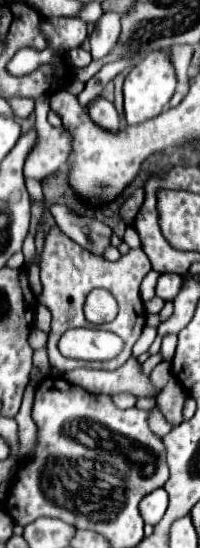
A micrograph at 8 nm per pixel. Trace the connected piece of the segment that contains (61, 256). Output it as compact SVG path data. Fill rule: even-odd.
M57 226L47 234L45 238L45 246L41 252L41 284L43 284L43 292L39 296L39 300L51 310L53 314L53 322L51 322L51 332L49 332L49 342L47 342L47 354L49 354L49 362L55 370L59 370L61 374L75 370L75 368L97 368L97 370L115 370L119 366L123 366L123 362L127 362L127 358L131 358L131 348L137 342L137 338L141 336L141 330L145 328L145 318L147 312L143 308L143 300L139 298L139 282L145 278L145 274L151 270L151 262L145 256L145 252L141 248L137 250L129 250L129 254L121 256L117 262L109 262L105 258L99 258L87 250L83 250L77 242L73 242L69 236L65 236ZM95 288L105 288L109 290L117 304L119 304L119 314L113 322L103 324L103 326L93 326L85 320L83 316L83 304L85 298L91 290ZM69 328L103 328L109 330L113 334L117 334L123 340L123 350L119 356L105 360L105 362L85 362L85 360L71 360L61 356L57 342L63 336L63 332L67 332Z

